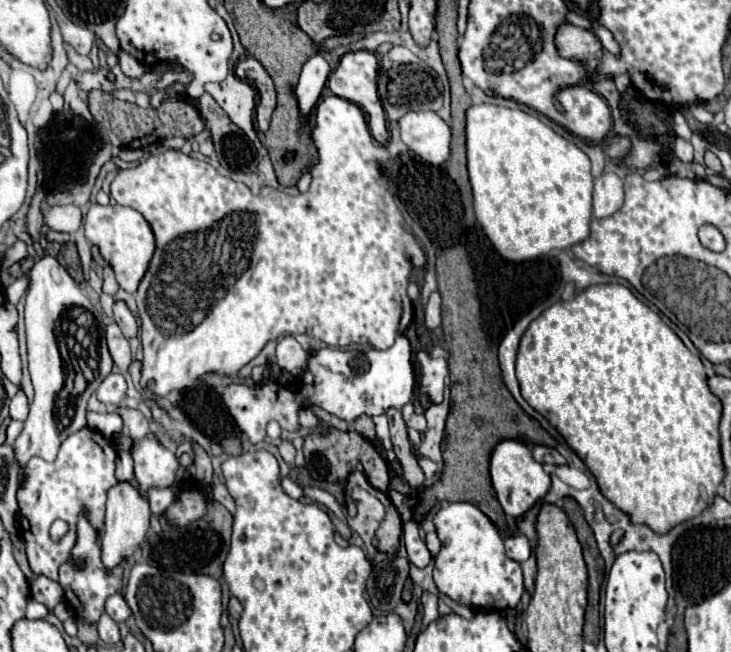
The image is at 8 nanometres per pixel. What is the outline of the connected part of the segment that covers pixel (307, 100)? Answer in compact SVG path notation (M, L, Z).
M314 54L312 58L308 58L308 62L302 68L300 82L296 86L296 98L298 98L302 114L306 116L312 114L314 106L318 104L322 96L328 74L330 74L330 66L322 54Z

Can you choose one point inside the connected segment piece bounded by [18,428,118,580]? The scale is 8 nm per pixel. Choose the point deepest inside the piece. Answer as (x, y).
(77, 482)

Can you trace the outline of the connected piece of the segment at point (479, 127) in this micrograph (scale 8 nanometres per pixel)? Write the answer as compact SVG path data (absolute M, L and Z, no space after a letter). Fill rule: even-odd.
M478 104L466 110L466 148L468 148L468 175L472 190L474 190L474 212L478 218L480 228L498 250L498 254L506 260L520 262L520 260L534 260L548 254L550 250L564 250L570 248L590 236L590 218L592 218L592 174L590 174L590 160L588 156L576 148L566 138L558 136L552 128L542 124L536 116L522 112L518 106L497 106L494 104Z

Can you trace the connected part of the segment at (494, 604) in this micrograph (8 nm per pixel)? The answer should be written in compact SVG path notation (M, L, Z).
M450 502L434 516L442 548L436 556L434 582L448 598L482 610L516 608L522 592L522 568L504 552L504 540L490 518L468 502Z

